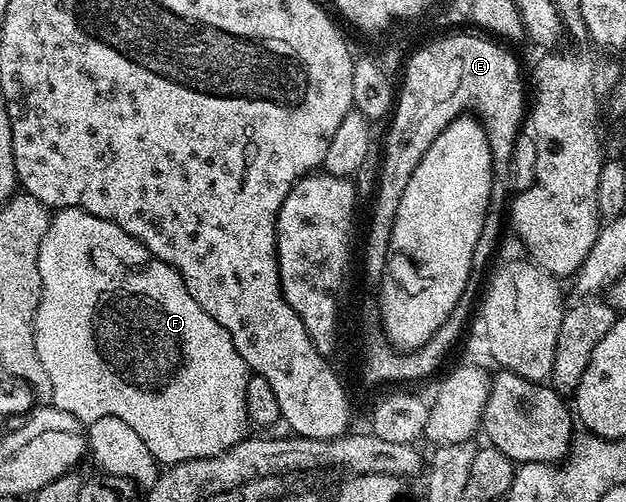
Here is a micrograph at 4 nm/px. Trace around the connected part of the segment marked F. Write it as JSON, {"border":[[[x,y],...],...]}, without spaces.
{"border":[[[79,208],[59,210],[52,215],[47,232],[39,244],[37,263],[41,299],[33,317],[33,339],[39,352],[39,360],[43,360],[43,368],[47,371],[47,380],[51,384],[52,405],[58,406],[63,412],[71,412],[71,416],[75,416],[83,424],[98,420],[101,416],[119,417],[139,434],[155,462],[165,468],[196,458],[215,457],[246,437],[247,391],[250,389],[249,378],[251,379],[249,366],[243,356],[235,352],[235,344],[231,344],[227,328],[211,320],[211,316],[207,316],[207,312],[203,312],[203,308],[195,304],[191,292],[187,292],[175,267],[159,260],[147,247],[139,244],[139,240],[123,232],[123,228],[111,224],[111,220],[91,216],[91,212]]]}

